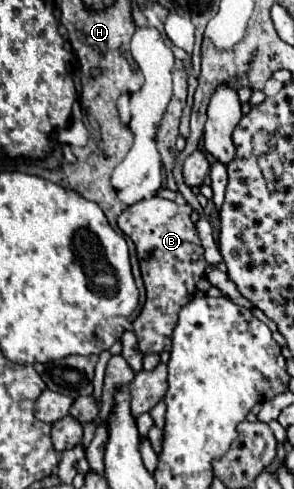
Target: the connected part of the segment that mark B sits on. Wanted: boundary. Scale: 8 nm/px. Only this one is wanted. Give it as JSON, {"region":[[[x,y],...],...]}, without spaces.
{"region":[[[155,196],[127,206],[117,220],[119,228],[135,242],[147,290],[147,304],[133,322],[139,350],[143,354],[171,350],[171,334],[177,324],[177,314],[193,298],[193,292],[197,290],[195,286],[207,268],[191,212],[193,208],[189,204],[177,204]]]}

